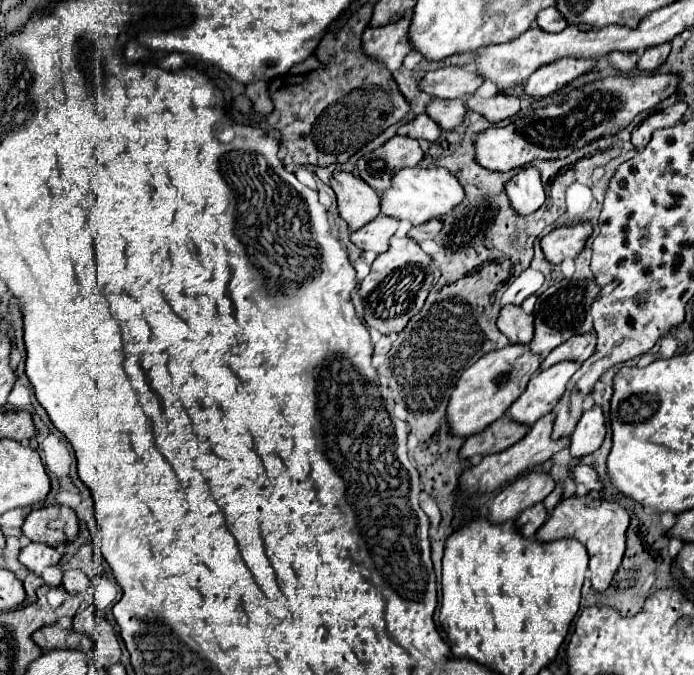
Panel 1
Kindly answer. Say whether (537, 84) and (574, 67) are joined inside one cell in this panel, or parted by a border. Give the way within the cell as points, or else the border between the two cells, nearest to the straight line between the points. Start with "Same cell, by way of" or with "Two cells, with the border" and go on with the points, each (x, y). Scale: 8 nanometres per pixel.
Same cell, by way of (555, 76)

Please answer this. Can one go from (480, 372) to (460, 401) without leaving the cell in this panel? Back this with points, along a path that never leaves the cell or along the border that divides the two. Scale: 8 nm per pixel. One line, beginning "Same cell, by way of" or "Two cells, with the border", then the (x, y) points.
Same cell, by way of (459, 400)

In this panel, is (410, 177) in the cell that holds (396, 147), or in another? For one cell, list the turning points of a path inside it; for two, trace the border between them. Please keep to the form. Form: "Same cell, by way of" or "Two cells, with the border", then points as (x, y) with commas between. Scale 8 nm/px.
Two cells, with the border (380, 195), (392, 186), (392, 177), (400, 169), (418, 166)

